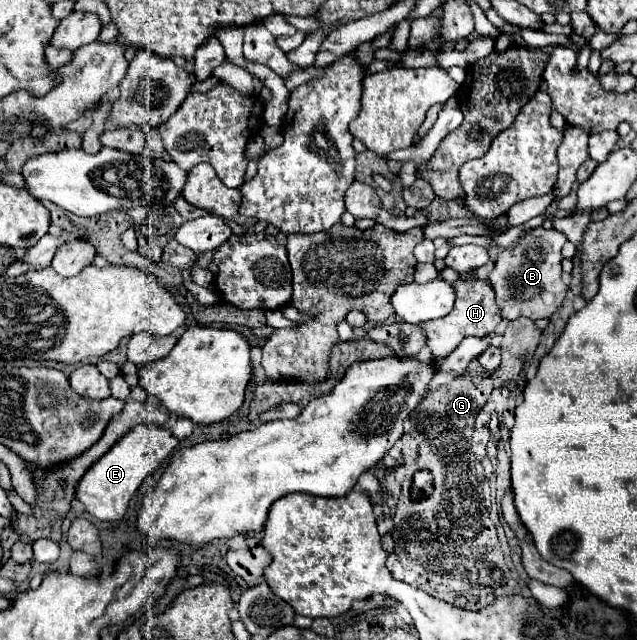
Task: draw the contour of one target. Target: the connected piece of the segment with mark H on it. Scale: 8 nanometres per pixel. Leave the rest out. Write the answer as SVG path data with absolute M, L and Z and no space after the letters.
M464 273L464 275L460 275L460 279L456 283L452 283L452 287L456 291L454 309L446 317L434 319L434 321L428 321L422 325L434 357L450 355L460 345L460 341L468 335L474 335L474 337L492 335L496 325L502 321L500 307L496 305L496 293L492 291L492 285L488 281L478 279L470 273Z

